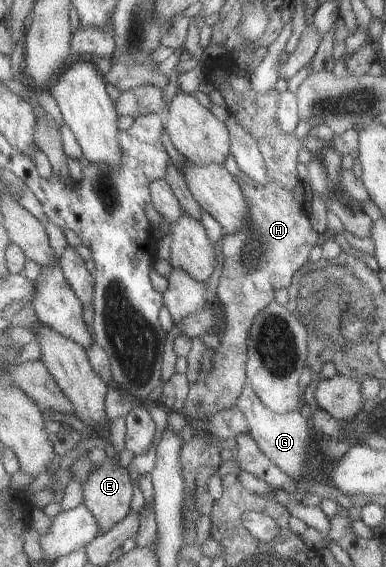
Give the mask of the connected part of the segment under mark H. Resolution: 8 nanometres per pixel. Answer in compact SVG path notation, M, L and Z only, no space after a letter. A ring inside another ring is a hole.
M229 84L222 86L219 90L228 104L229 113L234 114L240 124L243 124L244 128L252 133L252 136L258 138L260 150L267 165L268 180L266 180L266 184L260 184L241 172L238 177L244 196L247 197L248 206L250 206L250 218L252 220L250 220L250 224L246 224L246 228L242 228L234 234L224 235L221 240L224 263L219 287L213 299L220 312L225 315L225 322L218 333L221 340L219 347L215 350L208 349L201 358L199 377L195 384L191 384L191 390L183 410L188 414L191 424L195 426L201 426L204 418L208 418L210 414L216 414L224 408L230 408L230 406L237 404L248 384L246 364L249 354L249 338L257 316L264 308L268 307L268 304L274 301L274 294L278 290L291 287L294 276L308 264L310 252L312 252L312 248L318 245L318 240L320 240L318 238L320 234L314 230L308 214L294 200L294 188L298 186L298 182L302 179L301 176L298 176L298 154L300 154L300 150L306 148L311 154L320 154L326 148L326 142L318 139L313 134L306 136L306 138L296 138L293 133L286 134L278 128L276 110L278 109L278 98L281 94L278 90L274 89L266 92L266 94L260 94L251 87L246 94L240 94L240 92L234 92Z

